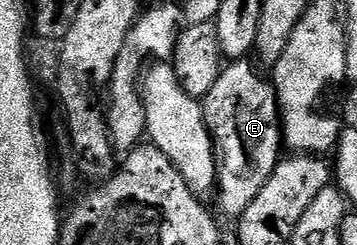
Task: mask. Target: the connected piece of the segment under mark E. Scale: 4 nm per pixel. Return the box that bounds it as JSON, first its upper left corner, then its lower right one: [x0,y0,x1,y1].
[202,60,281,219]

